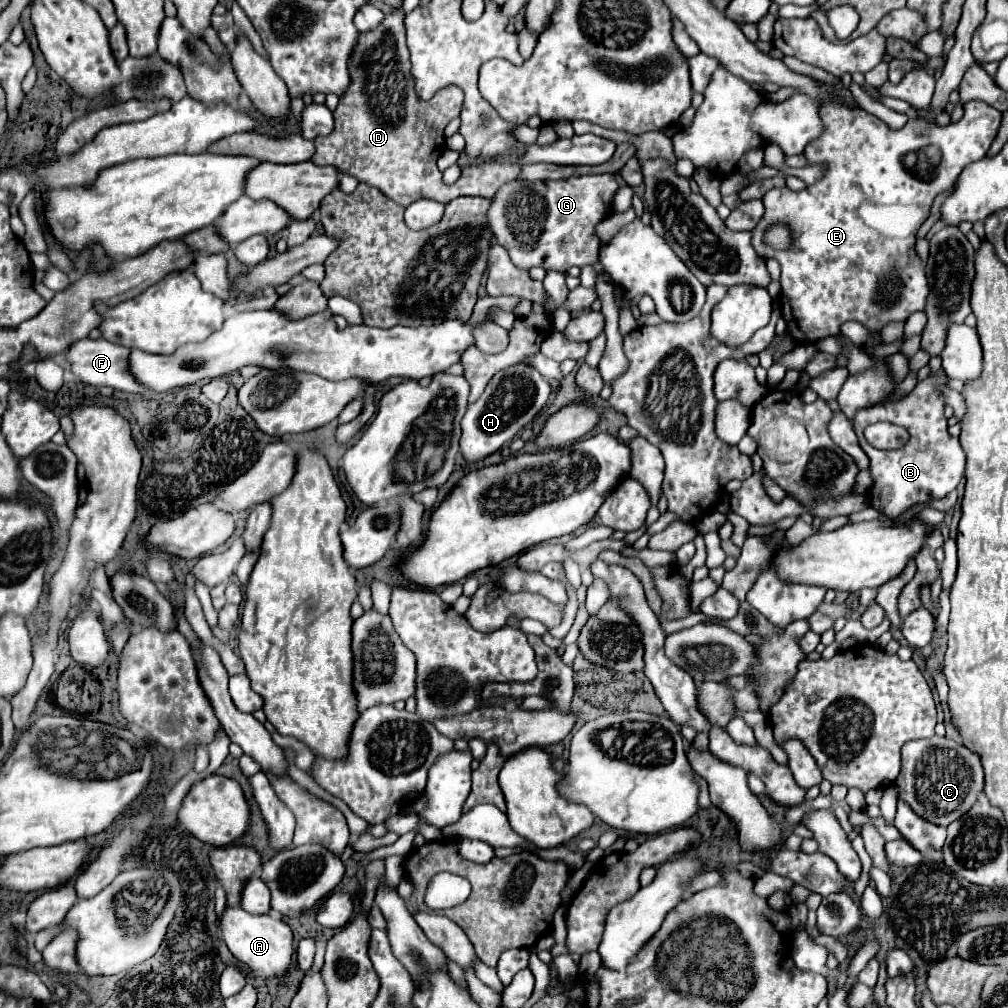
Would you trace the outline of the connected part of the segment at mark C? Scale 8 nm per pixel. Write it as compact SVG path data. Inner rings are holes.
M930 737L908 741L902 747L902 771L896 779L900 787L900 799L922 819L948 827L952 821L960 819L976 803L980 791L984 789L984 771L980 757L948 737Z

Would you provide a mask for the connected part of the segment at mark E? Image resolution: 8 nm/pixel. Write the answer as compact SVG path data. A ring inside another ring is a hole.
M968 101L964 105L964 117L956 123L940 127L926 119L912 117L898 131L890 129L884 121L858 107L848 109L844 105L826 103L820 109L820 117L826 125L826 133L818 141L814 141L814 145L808 145L804 155L810 165L826 163L824 179L808 185L802 191L790 191L788 187L770 189L762 199L766 213L752 231L754 249L764 259L774 257L782 265L782 317L786 321L786 331L782 335L776 335L774 341L766 347L766 351L770 351L774 359L774 365L768 369L768 385L782 381L788 371L788 367L780 363L780 359L790 353L790 349L784 349L786 339L794 341L796 345L814 343L830 335L840 335L840 325L846 321L858 321L870 331L882 331L882 327L892 321L904 323L912 313L924 311L930 287L922 261L914 249L916 237L902 237L902 241L878 237L874 229L866 229L866 225L862 225L862 205L918 205L922 213L930 213L934 197L952 187L966 165L986 155L998 133L1002 113L998 113L984 101ZM776 223L788 225L792 235L792 243L784 251L778 251L764 243L766 229Z

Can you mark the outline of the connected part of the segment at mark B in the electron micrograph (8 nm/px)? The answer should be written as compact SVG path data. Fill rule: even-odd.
M946 375L940 379L928 377L922 383L914 387L910 395L896 403L884 403L884 405L874 405L868 409L860 409L854 419L854 431L858 435L860 447L870 459L870 475L874 479L874 485L870 487L868 499L874 509L882 513L882 517L894 519L900 517L906 509L918 503L926 503L932 499L942 499L950 491L954 491L964 477L964 465L966 457L964 451L958 443L956 437L950 437L946 431L946 417L944 417L944 397L936 389L938 381L946 381ZM878 421L888 421L894 425L900 425L908 431L910 439L906 441L904 447L900 449L874 449L866 439L864 439L864 429L872 423Z

